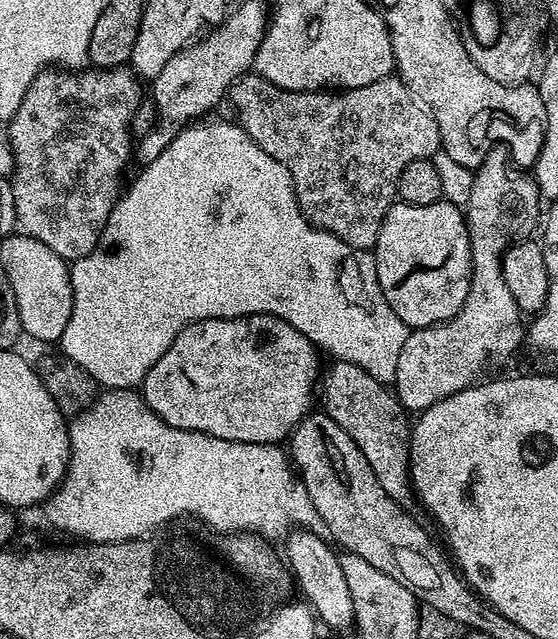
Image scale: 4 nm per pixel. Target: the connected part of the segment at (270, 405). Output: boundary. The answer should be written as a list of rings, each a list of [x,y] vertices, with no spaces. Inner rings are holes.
[[[238,316],[237,318],[213,318],[212,320],[198,320],[181,330],[177,338],[173,338],[173,346],[157,358],[157,362],[145,374],[141,385],[141,395],[144,402],[149,406],[157,418],[161,418],[169,426],[189,430],[190,432],[203,432],[213,438],[225,438],[226,440],[236,440],[237,442],[249,442],[250,444],[279,444],[290,437],[291,432],[307,417],[312,411],[311,399],[316,399],[317,383],[321,378],[321,368],[319,372],[319,359],[321,353],[305,334],[293,330],[287,322],[276,316]]]

